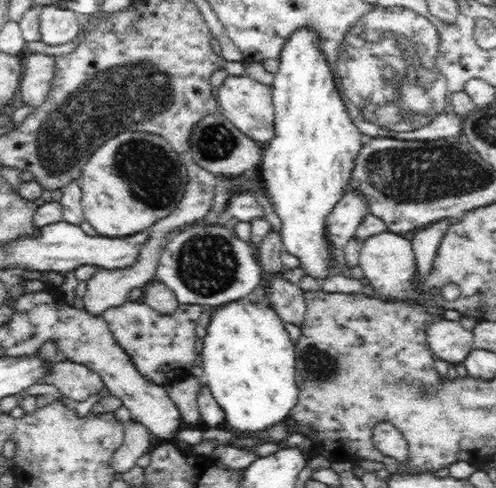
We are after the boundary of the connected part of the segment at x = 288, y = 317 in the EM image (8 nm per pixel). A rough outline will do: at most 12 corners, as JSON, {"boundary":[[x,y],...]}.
{"boundary":[[279,272],[268,285],[268,302],[283,322],[300,329],[305,292]]}

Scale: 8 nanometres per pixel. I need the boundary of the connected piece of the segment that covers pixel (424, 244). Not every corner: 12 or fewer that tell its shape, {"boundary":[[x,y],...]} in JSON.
{"boundary":[[440,218],[412,239],[418,283],[432,271],[442,237],[452,225]]}

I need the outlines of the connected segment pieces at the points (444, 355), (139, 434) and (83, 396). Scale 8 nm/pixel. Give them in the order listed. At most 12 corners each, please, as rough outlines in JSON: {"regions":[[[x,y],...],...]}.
{"regions":[[[434,320],[426,332],[436,359],[456,367],[475,349],[460,321]],[[137,421],[125,424],[110,467],[126,472],[150,452],[151,432]],[[60,361],[40,381],[54,384],[71,403],[105,388],[79,362]]]}

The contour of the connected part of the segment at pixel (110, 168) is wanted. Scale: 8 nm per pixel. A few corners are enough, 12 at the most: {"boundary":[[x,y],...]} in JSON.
{"boundary":[[122,131],[76,180],[96,234],[166,218],[186,158],[157,134]]}

